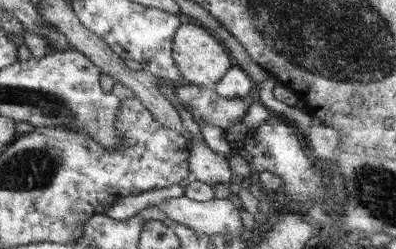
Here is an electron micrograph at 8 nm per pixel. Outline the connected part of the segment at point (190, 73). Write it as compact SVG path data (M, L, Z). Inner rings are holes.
M196 21L182 24L175 35L175 60L186 83L213 87L233 66L230 53L224 49L222 41L213 36L209 29Z

